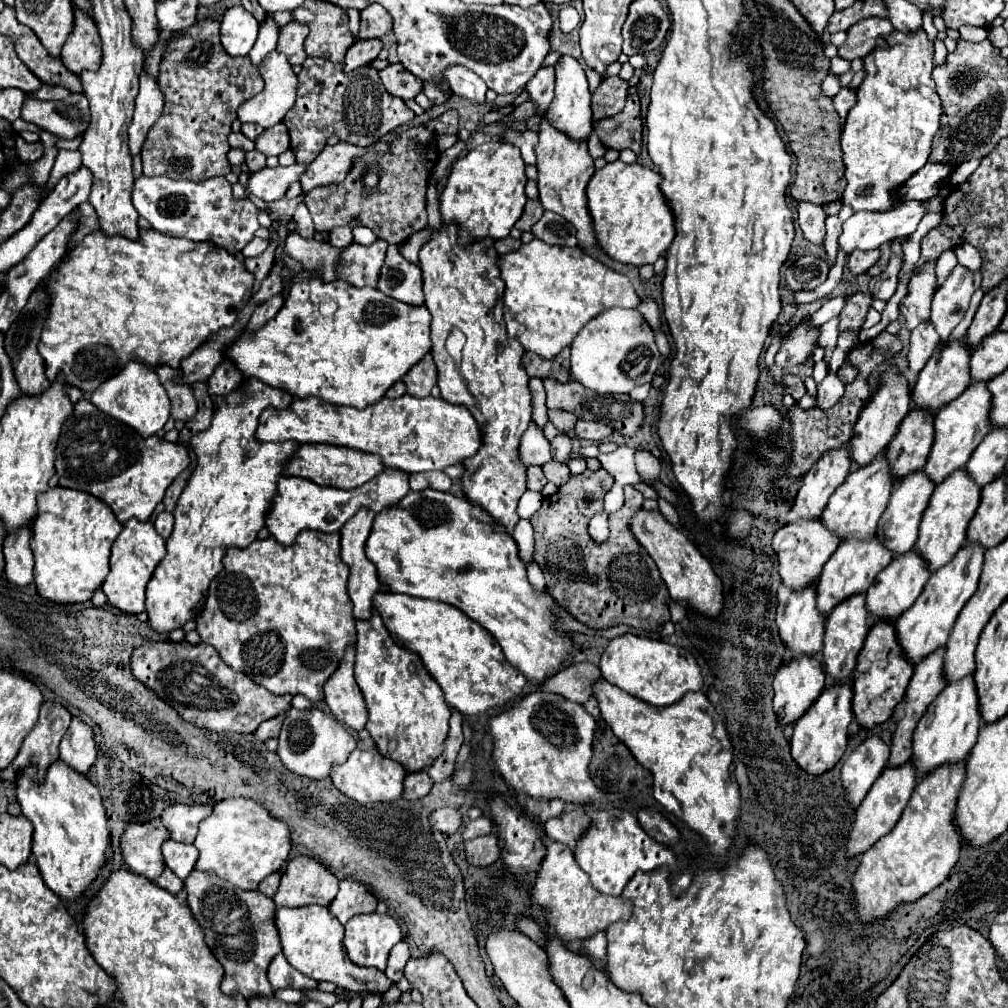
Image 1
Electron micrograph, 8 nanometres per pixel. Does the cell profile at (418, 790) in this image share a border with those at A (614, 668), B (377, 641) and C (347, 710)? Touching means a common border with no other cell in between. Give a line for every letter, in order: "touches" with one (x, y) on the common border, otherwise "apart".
A: apart
B: touches (415, 772)
C: apart

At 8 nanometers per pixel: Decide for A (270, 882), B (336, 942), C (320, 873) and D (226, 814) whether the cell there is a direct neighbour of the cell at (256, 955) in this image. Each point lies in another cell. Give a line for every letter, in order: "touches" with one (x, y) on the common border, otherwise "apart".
A: touches (264, 894)
B: touches (277, 930)
C: touches (274, 902)
D: touches (226, 880)

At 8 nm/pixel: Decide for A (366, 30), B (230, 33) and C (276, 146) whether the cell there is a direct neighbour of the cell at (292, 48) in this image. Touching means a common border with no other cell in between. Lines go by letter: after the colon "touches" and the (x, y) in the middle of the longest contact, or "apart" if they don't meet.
A: apart
B: apart
C: apart

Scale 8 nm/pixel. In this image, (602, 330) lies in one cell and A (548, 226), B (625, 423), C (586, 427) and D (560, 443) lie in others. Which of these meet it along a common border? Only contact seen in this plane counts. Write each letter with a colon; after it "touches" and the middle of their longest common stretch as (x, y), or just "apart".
A: apart
B: touches (597, 392)
C: apart
D: apart

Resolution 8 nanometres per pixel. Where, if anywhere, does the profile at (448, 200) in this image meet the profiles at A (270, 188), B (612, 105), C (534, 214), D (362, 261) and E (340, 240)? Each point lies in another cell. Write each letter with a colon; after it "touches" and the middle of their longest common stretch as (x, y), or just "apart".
A: apart
B: apart
C: touches (522, 212)
D: apart
E: apart

